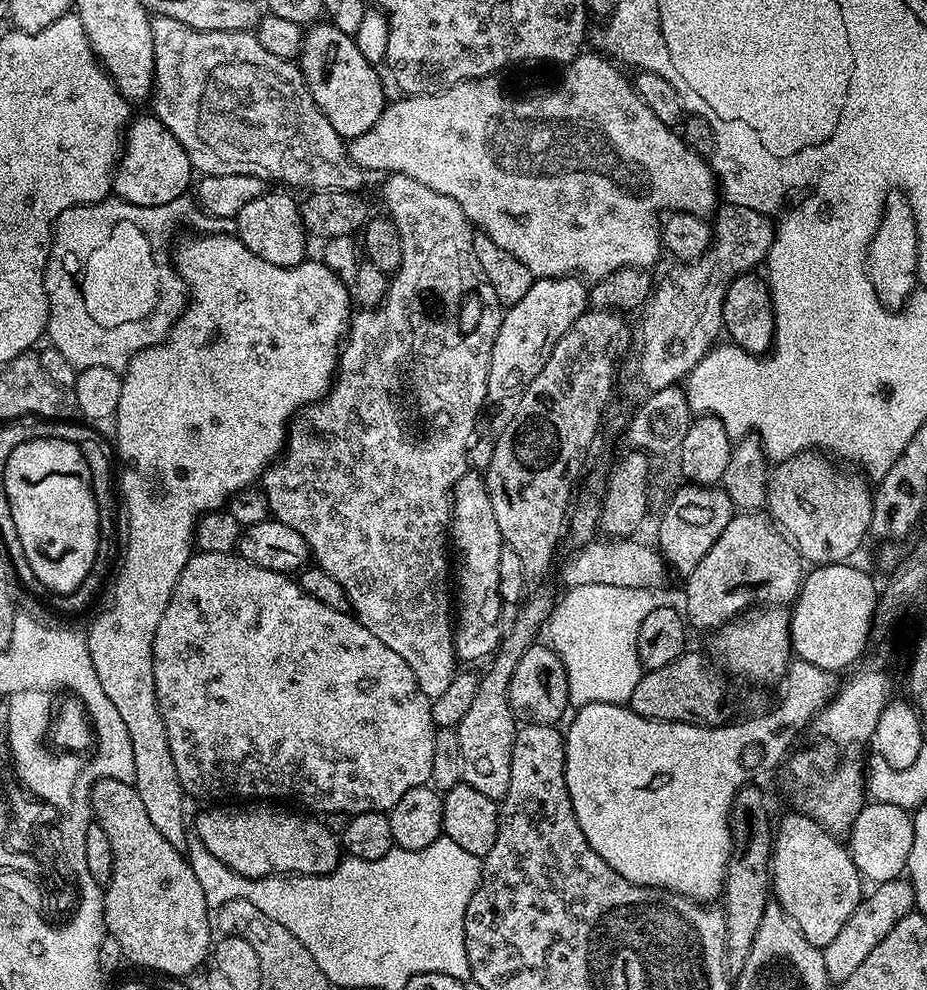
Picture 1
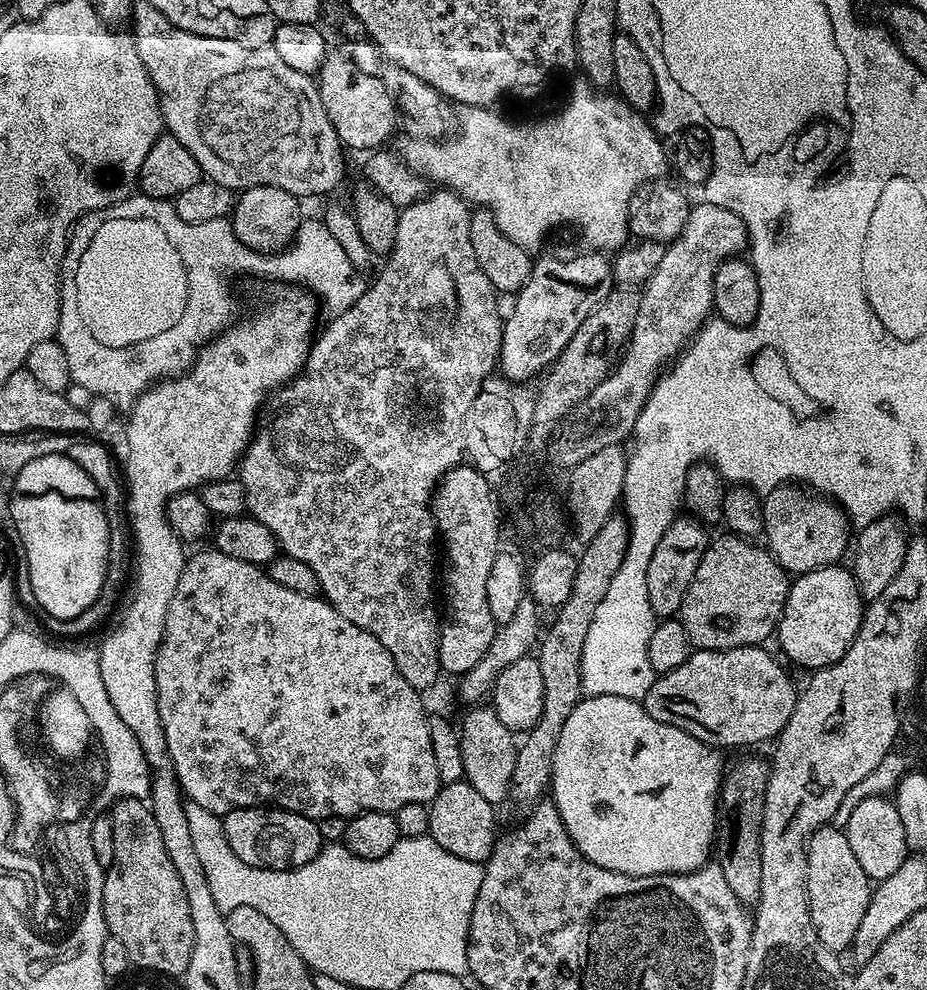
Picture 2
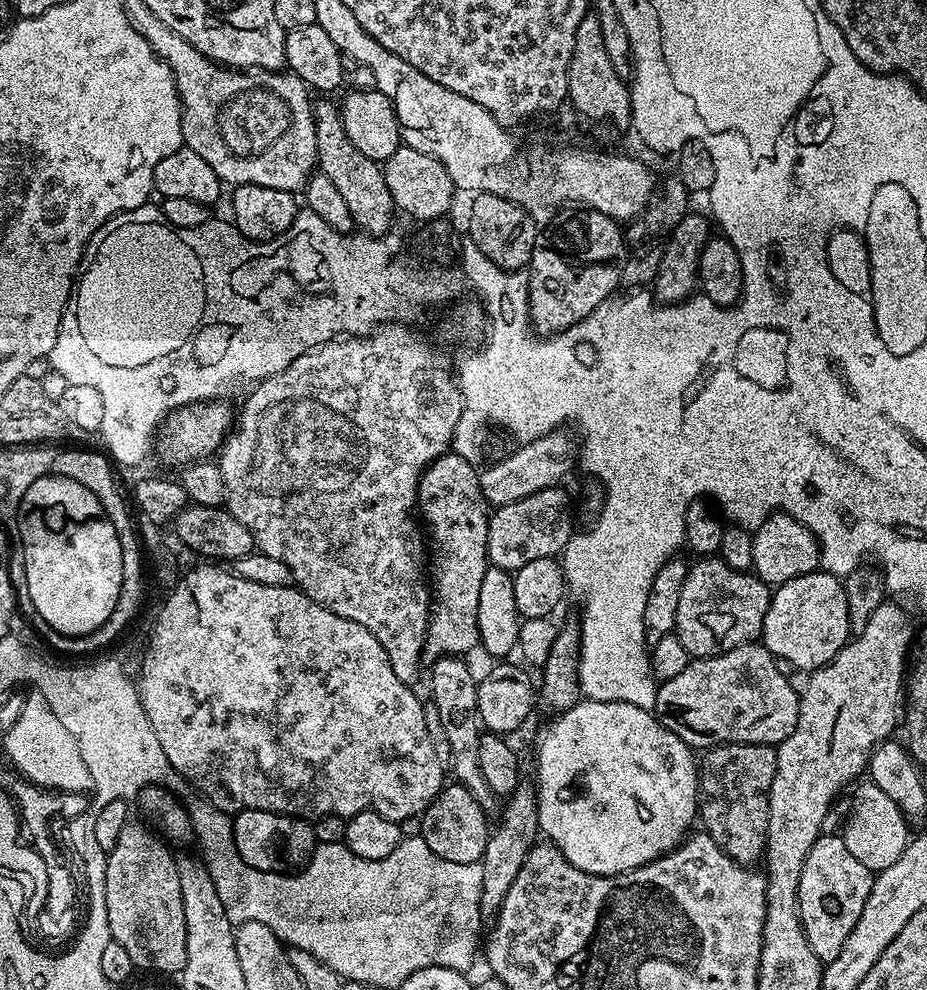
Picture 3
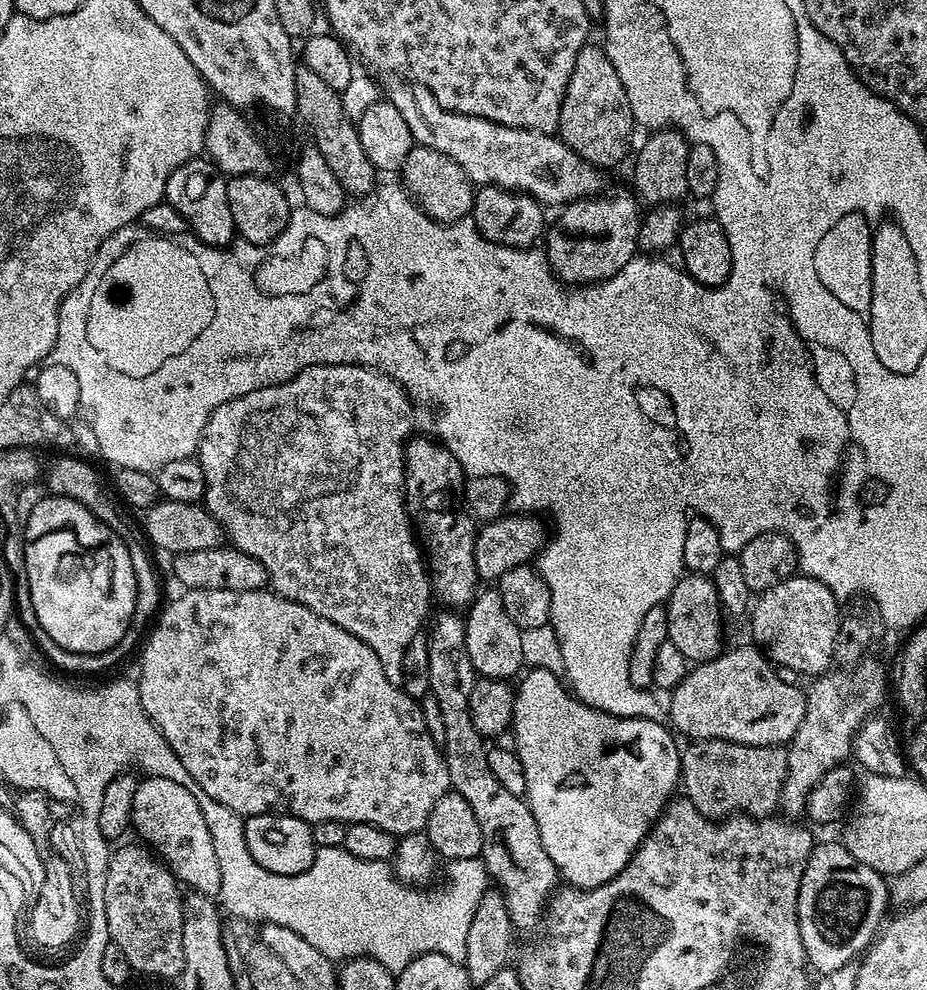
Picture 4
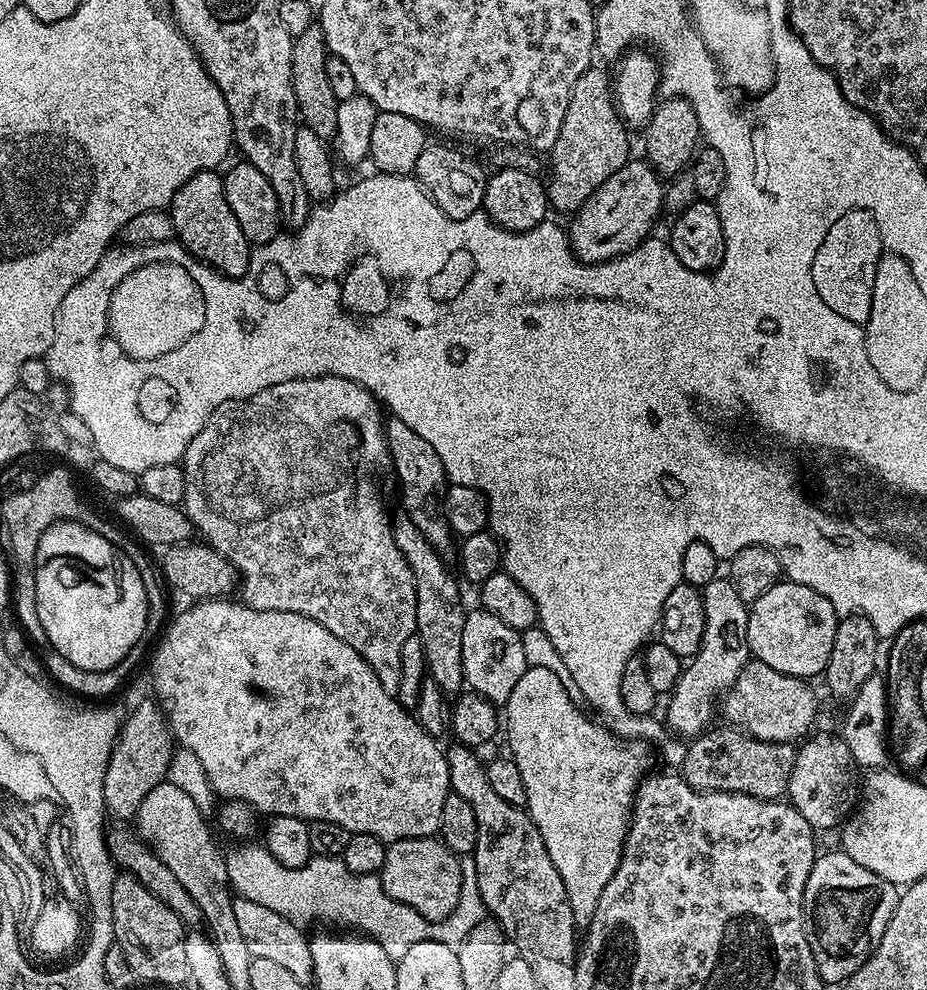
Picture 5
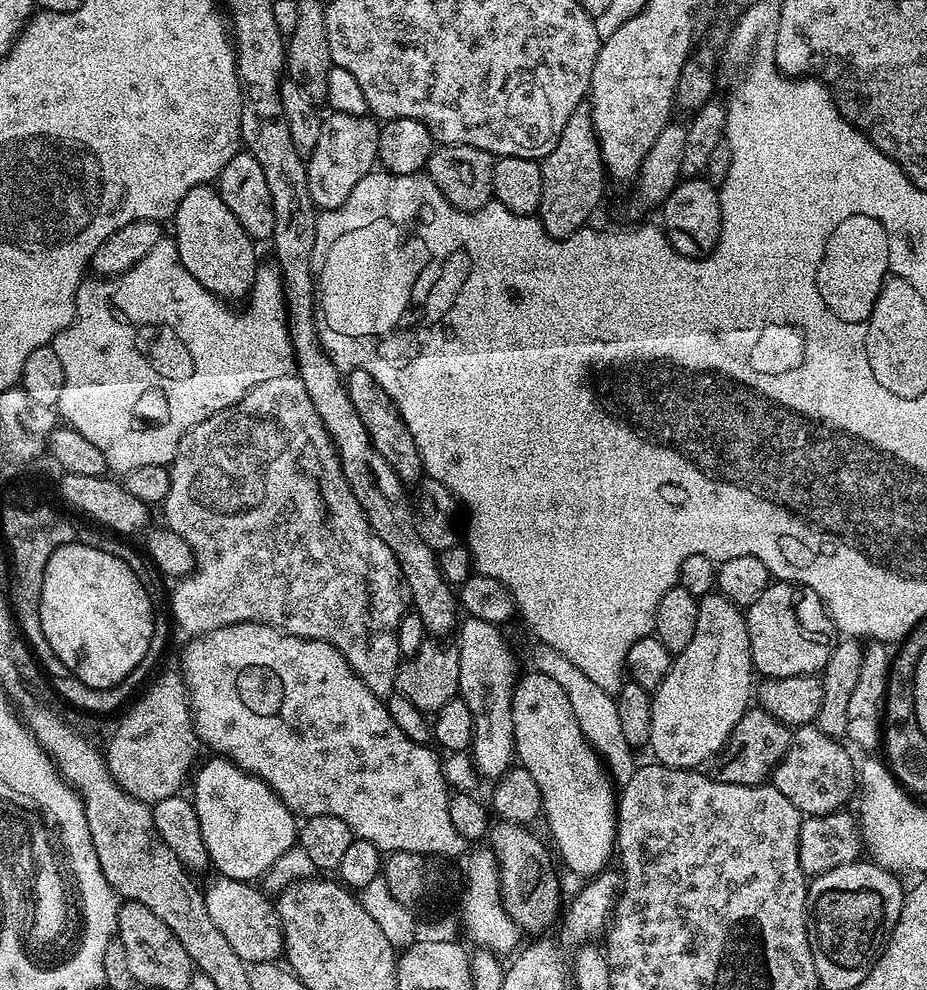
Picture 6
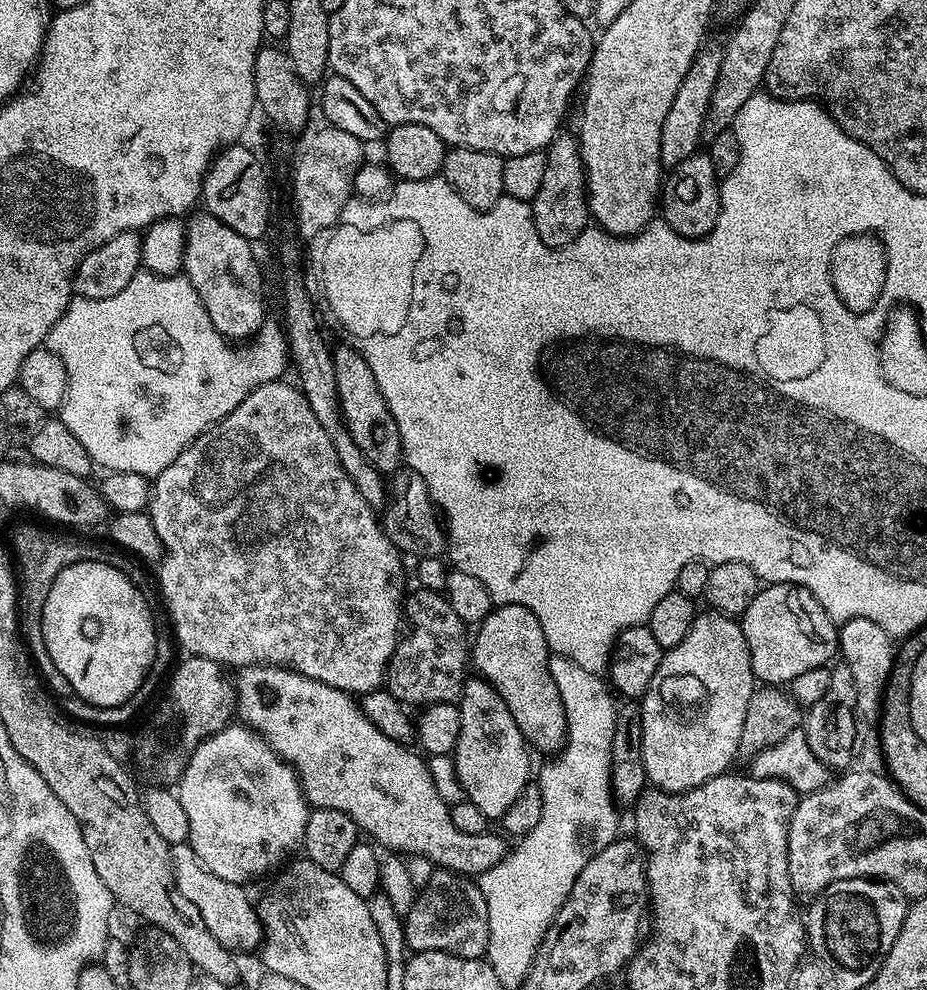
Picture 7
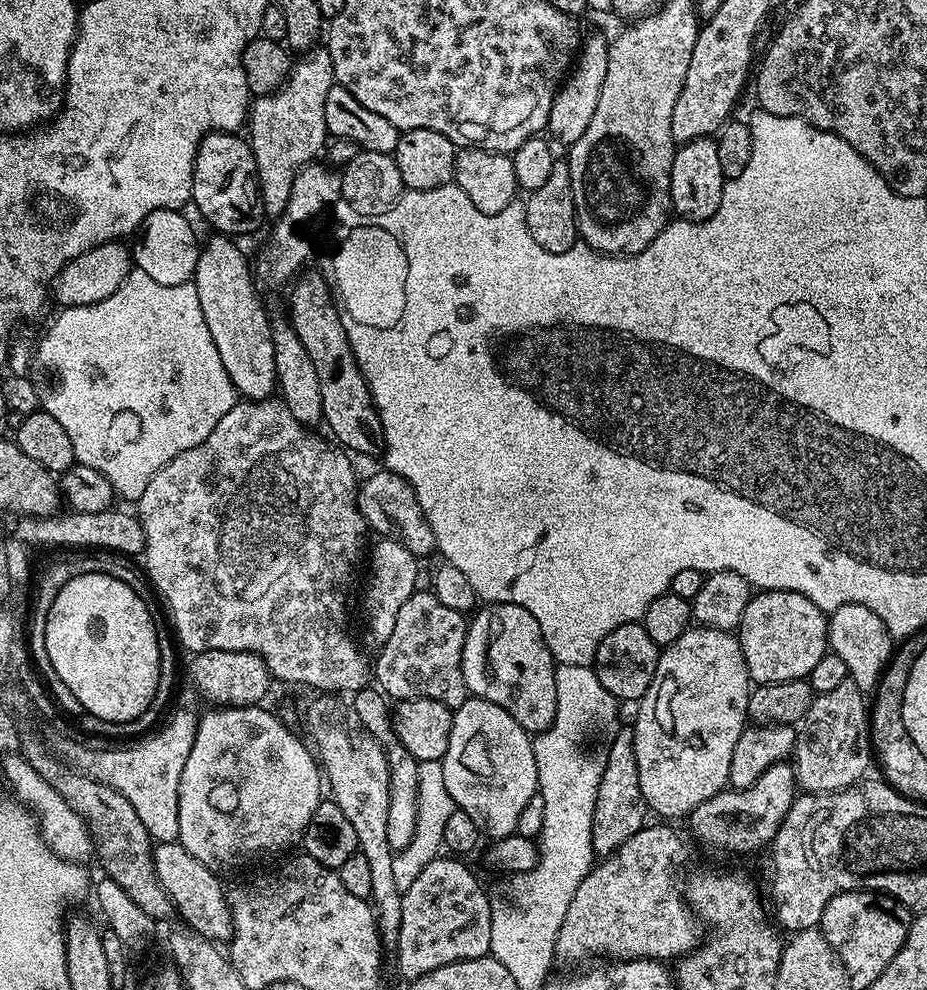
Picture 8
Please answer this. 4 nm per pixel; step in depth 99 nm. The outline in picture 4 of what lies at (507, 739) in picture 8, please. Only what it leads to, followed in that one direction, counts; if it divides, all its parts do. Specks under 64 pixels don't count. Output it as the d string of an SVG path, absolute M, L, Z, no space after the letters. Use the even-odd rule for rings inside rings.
M492 586L477 591L476 599L466 609L464 629L466 630L466 650L470 650L470 662L477 677L485 680L511 681L516 671L525 667L522 658L522 631L502 604L497 589Z

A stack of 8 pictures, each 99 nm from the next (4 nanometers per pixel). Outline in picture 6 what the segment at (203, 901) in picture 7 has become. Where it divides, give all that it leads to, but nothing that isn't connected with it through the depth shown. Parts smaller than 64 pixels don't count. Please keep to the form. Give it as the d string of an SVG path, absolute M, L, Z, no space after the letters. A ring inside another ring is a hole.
M225 876L216 878L209 888L203 889L206 910L210 914L210 918L214 920L214 926L218 926L218 930L222 932L222 938L226 938L226 942L230 942L234 954L238 954L238 958L242 958L249 966L276 962L284 956L284 928L280 925L280 915L276 913L275 903L263 891L261 892L247 880L231 880Z

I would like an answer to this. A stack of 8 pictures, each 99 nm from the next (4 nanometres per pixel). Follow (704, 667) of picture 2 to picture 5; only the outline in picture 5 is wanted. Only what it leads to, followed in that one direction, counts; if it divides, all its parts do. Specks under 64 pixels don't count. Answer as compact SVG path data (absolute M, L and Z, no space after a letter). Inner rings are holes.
M752 658L738 674L736 684L729 688L722 700L722 716L729 725L735 726L742 732L766 742L782 742L792 744L805 739L813 731L812 723L816 720L816 692L811 688L807 679L790 674L782 674L774 670L774 666L766 666L761 660Z

